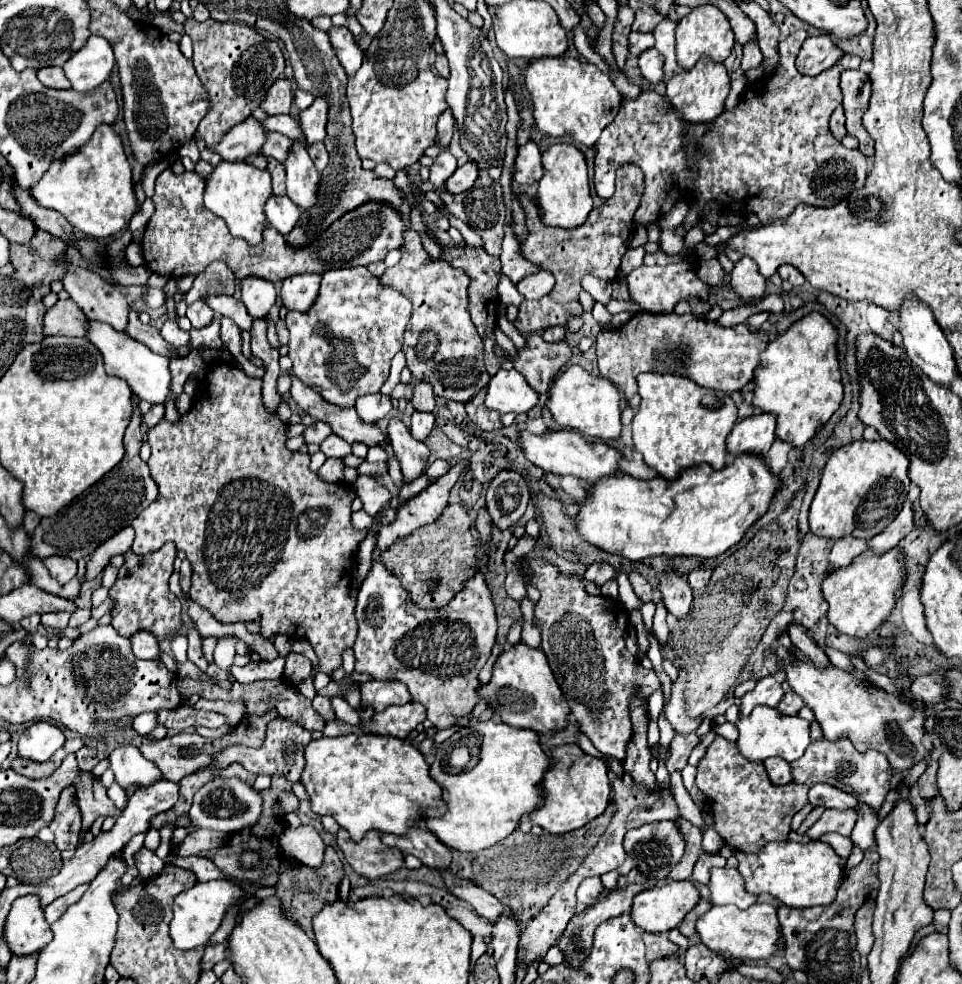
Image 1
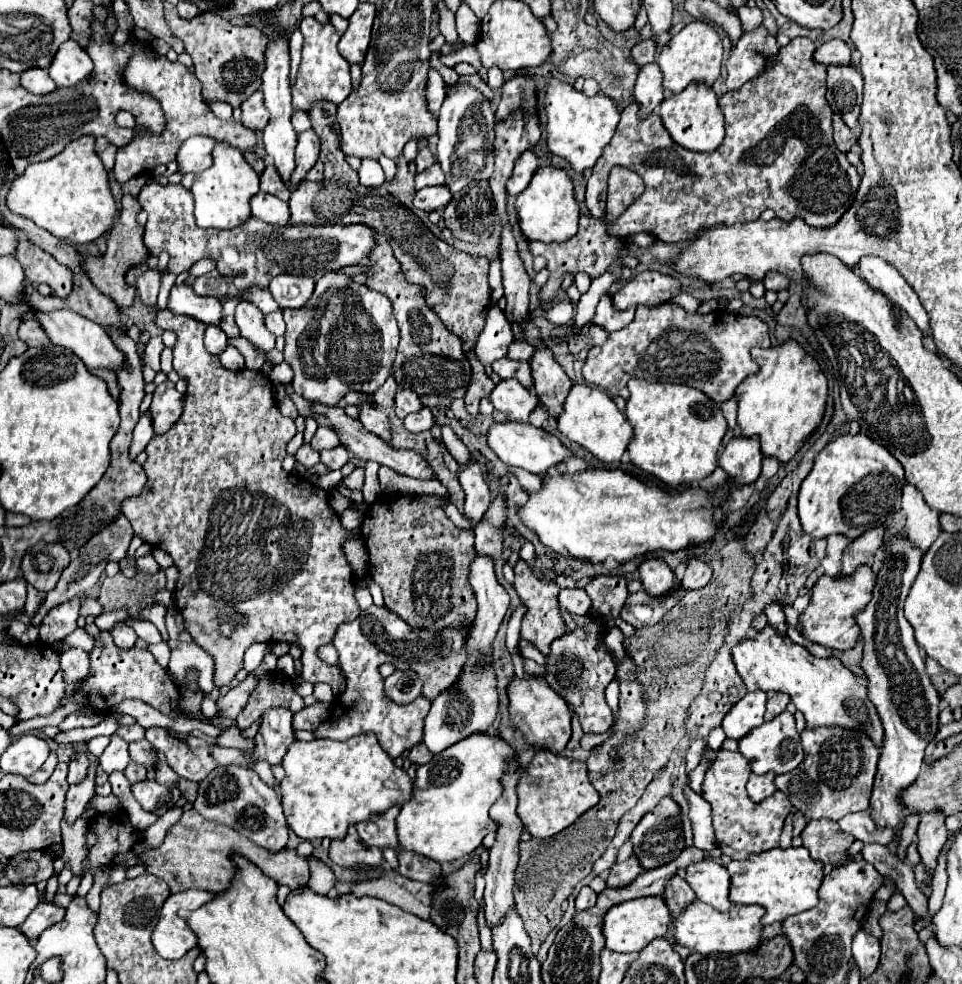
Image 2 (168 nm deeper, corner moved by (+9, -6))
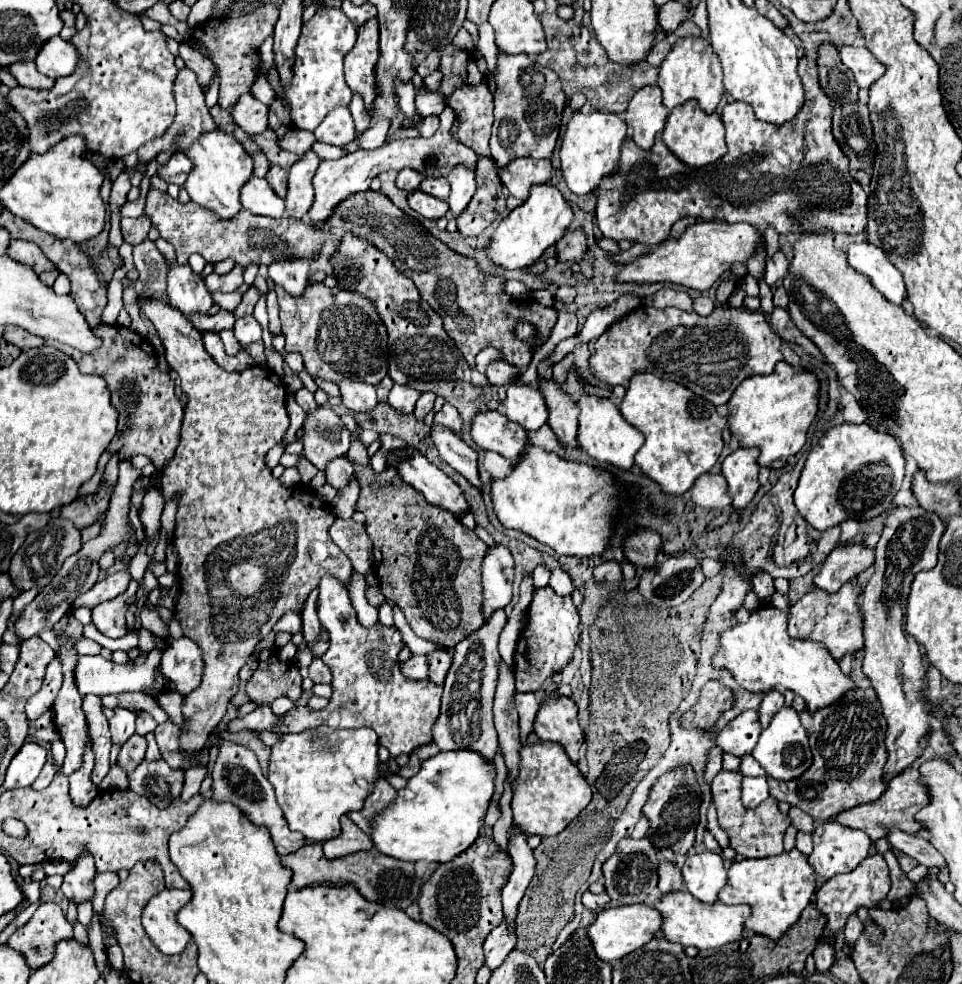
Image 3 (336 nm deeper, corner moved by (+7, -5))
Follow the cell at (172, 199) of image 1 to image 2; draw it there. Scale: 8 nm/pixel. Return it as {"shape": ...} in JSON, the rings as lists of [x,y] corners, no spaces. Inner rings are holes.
{"shape":[[[148,181],[138,195],[140,207],[148,213],[144,243],[148,251],[158,257],[162,251],[170,253],[170,273],[188,271],[198,259],[214,259],[218,271],[228,277],[238,291],[250,285],[268,287],[272,277],[280,273],[310,275],[320,279],[330,271],[364,263],[366,253],[374,247],[374,229],[366,225],[270,225],[250,217],[244,225],[228,231],[202,229],[194,223],[192,193],[182,185],[160,185]]]}

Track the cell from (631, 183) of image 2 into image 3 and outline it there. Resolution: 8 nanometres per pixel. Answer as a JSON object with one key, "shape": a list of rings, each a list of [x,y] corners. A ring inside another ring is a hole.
{"shape":[[[582,228],[574,232],[566,232],[556,242],[556,260],[564,264],[582,264],[586,258],[588,246],[586,246],[586,234]]]}

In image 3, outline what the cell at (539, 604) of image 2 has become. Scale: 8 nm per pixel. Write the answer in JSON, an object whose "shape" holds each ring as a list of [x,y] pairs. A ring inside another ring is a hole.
{"shape":[[[550,586],[536,588],[528,606],[528,622],[520,634],[514,654],[514,674],[518,692],[536,692],[548,676],[562,670],[574,654],[580,638],[580,616],[570,596],[558,596]]]}

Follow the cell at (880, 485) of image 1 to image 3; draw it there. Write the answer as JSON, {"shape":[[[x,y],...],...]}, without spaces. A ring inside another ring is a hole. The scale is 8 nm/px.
{"shape":[[[840,424],[828,430],[808,454],[794,502],[816,530],[828,530],[844,520],[868,522],[890,510],[904,478],[904,454],[898,442],[868,424]]]}

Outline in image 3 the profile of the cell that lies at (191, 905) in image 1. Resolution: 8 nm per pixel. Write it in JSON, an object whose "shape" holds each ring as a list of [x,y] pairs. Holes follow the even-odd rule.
{"shape":[[[162,890],[156,894],[142,914],[144,930],[162,954],[180,954],[192,936],[178,924],[176,914],[192,900],[190,890]]]}

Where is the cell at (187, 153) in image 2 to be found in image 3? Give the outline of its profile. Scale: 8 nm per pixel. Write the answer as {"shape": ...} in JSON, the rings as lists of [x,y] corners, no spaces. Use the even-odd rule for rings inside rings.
{"shape":[[[182,150],[174,152],[172,158],[168,160],[168,164],[164,168],[158,168],[158,176],[160,178],[164,178],[168,184],[174,182],[178,186],[182,186],[186,182],[188,172],[192,172],[192,160]]]}

